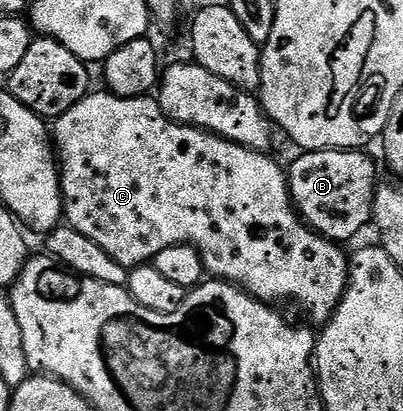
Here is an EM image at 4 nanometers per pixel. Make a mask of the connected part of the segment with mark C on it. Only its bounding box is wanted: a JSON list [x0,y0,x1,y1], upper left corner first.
[54,92,350,324]

